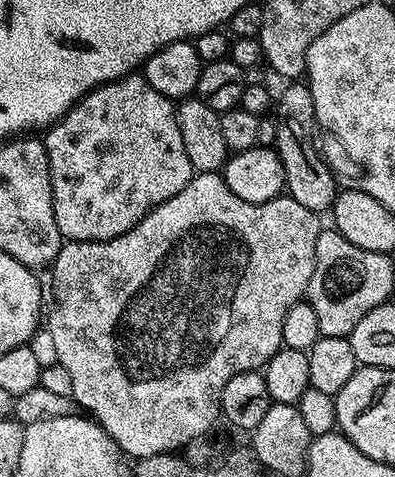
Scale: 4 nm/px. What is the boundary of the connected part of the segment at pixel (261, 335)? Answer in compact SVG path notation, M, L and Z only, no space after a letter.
M195 173L189 184L184 188L180 188L180 192L176 192L176 196L172 196L172 200L164 200L164 204L160 204L155 210L148 212L142 220L140 220L131 230L124 232L120 236L116 236L112 240L104 240L103 242L68 242L63 241L60 252L54 258L52 263L52 271L54 270L54 307L49 307L48 318L50 314L50 342L54 345L54 354L57 365L63 366L68 371L68 380L70 381L69 393L72 395L73 401L83 406L81 409L85 411L89 417L93 418L104 432L108 432L108 436L112 436L112 440L116 440L116 444L122 449L122 453L131 459L137 460L147 458L148 456L156 456L157 454L173 454L181 451L181 446L186 446L189 442L197 440L201 434L206 434L214 426L214 421L219 421L222 409L220 408L220 392L224 388L224 384L228 384L228 380L232 380L232 376L236 376L240 372L248 372L249 370L262 370L268 360L272 360L272 356L276 351L281 350L282 333L284 332L284 316L288 316L288 308L292 308L292 304L303 301L308 288L308 280L312 280L312 268L316 264L316 240L320 233L320 225L318 226L319 215L313 210L304 208L304 204L296 204L296 200L292 200L289 196L279 196L268 200L264 204L252 204L248 200L240 200L240 196L236 196L236 192L232 192L232 188L228 188L225 177L221 173L212 174Z

